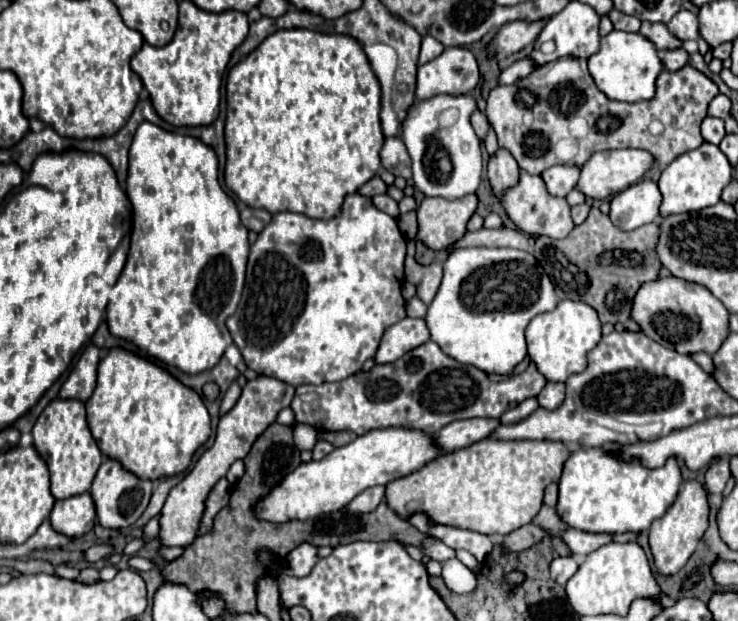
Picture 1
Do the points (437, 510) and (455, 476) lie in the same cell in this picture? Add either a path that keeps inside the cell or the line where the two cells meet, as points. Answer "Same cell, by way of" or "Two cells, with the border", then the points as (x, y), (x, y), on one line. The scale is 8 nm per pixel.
Same cell, by way of (442, 493)

